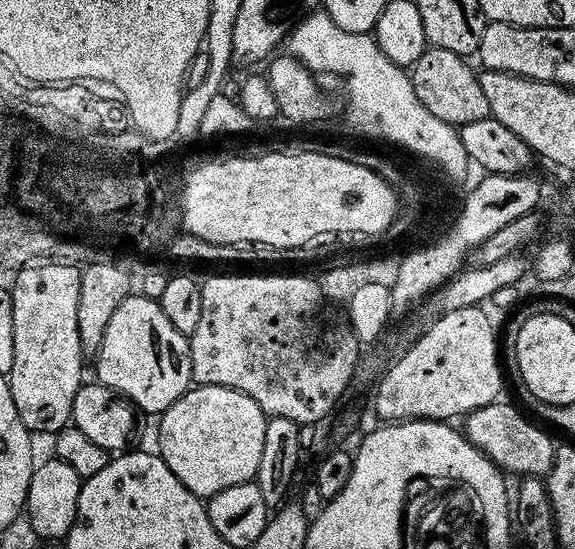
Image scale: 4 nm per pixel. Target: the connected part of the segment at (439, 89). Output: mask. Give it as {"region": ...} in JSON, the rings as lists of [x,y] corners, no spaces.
{"region":[[[429,46],[419,60],[415,60],[409,74],[415,96],[419,96],[419,104],[423,104],[435,120],[443,120],[458,128],[490,117],[487,96],[483,96],[483,88],[479,88],[478,71],[472,70],[465,62],[468,61],[462,55],[447,52],[447,48]]]}

